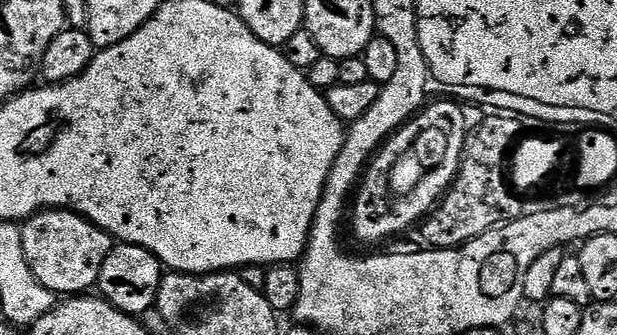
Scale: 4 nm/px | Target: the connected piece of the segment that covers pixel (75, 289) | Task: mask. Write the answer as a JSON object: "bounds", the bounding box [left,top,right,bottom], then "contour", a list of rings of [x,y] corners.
{"bounds":[22,210,113,296],"contour":[[[45,210],[22,223],[25,260],[56,296],[79,296],[96,285],[101,276],[101,264],[109,256],[113,239],[101,227],[95,226],[88,218],[75,214],[72,210]]]}

